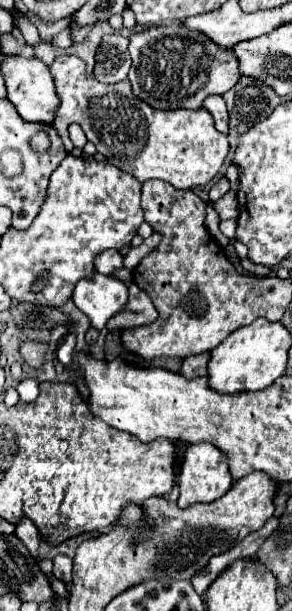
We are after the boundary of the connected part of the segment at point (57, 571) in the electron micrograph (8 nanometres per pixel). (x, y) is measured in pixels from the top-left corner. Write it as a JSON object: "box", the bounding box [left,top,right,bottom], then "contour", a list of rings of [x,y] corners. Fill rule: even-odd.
{"box":[54,556,72,584],"contour":[[[56,556],[54,558],[54,576],[68,584],[72,580],[72,560],[68,556]]]}

